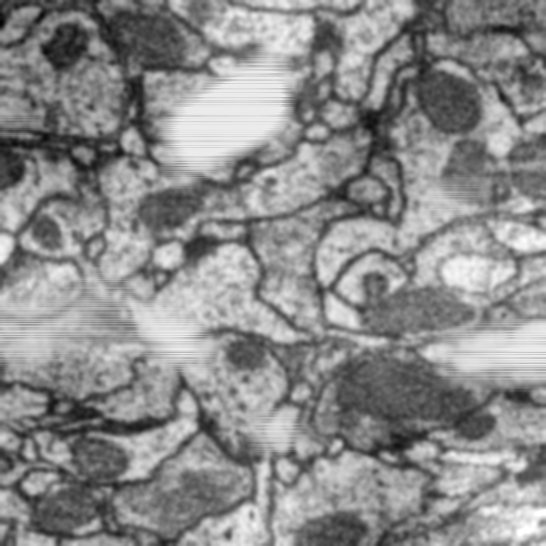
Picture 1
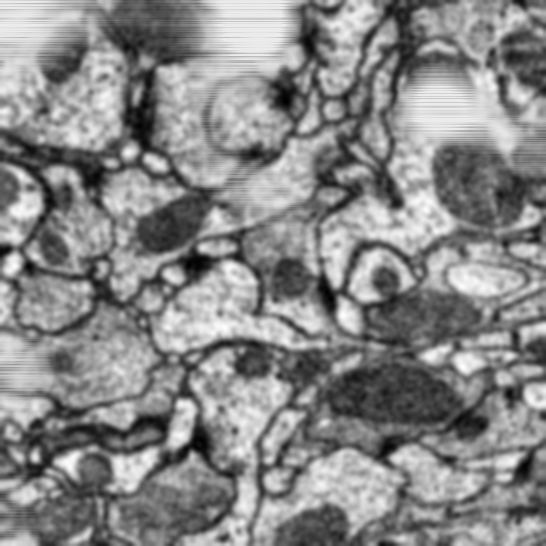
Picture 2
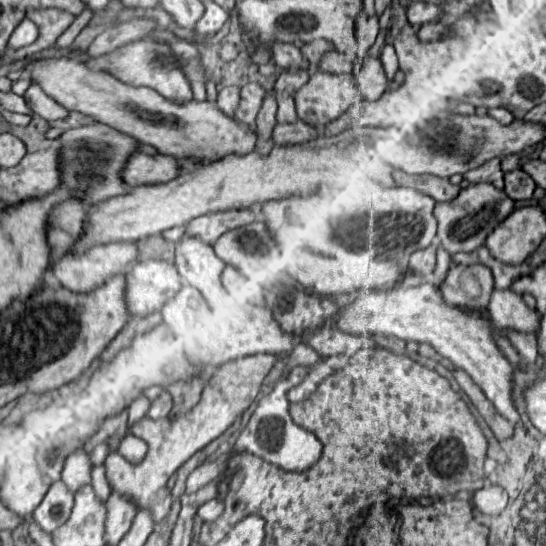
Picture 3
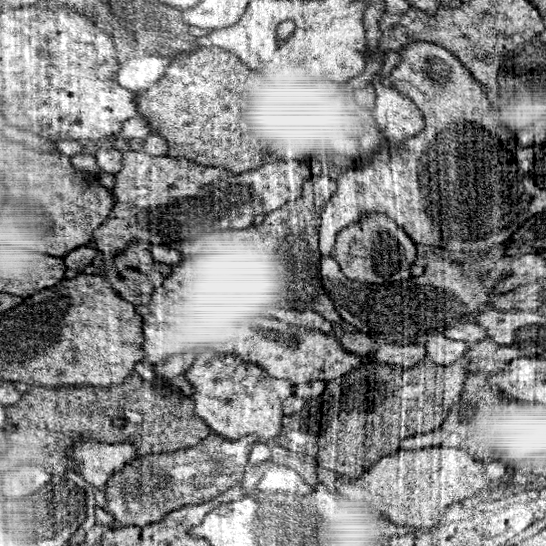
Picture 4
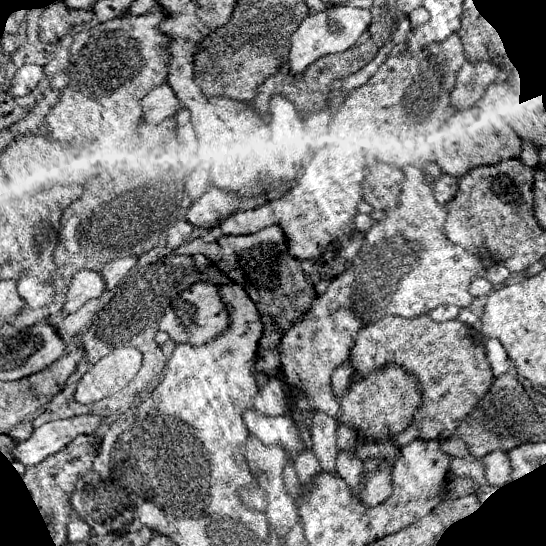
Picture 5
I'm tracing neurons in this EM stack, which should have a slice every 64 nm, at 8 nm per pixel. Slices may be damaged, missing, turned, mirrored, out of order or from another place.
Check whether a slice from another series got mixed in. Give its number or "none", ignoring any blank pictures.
3

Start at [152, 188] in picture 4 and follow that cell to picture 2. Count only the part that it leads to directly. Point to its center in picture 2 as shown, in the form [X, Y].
[152, 224]

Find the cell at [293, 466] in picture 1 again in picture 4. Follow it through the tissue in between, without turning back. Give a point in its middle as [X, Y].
[281, 478]

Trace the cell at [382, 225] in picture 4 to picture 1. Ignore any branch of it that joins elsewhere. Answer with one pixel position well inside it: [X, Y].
[371, 279]

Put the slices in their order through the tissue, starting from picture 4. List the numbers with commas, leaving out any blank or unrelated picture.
4, 5, 2, 1

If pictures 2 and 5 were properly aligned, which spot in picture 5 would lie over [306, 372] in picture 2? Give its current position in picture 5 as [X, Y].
[208, 204]

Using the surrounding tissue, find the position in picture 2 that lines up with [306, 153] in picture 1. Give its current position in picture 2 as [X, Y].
[300, 148]

